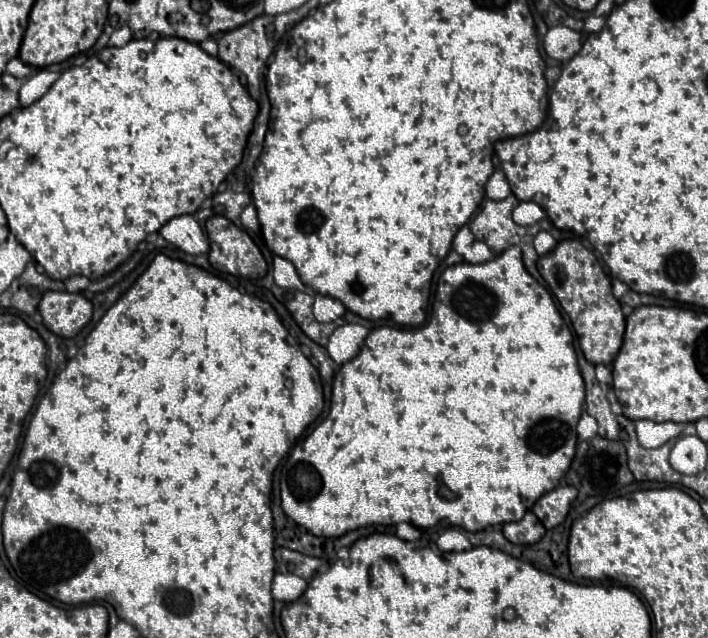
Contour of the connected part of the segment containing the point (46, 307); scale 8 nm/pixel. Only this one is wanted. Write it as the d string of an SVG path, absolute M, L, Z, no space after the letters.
M46 291L38 311L44 317L44 325L60 337L78 335L92 319L92 303L80 293Z

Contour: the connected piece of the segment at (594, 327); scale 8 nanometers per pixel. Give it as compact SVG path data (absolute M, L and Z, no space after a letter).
M566 239L560 241L554 251L538 259L538 271L560 301L562 309L568 313L584 357L594 365L610 365L622 347L626 317L618 299L612 295L610 279L598 257L578 239Z

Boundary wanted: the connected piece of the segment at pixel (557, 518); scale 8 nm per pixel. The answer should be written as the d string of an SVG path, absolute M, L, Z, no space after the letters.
M556 487L552 491L548 491L546 495L542 495L532 511L534 515L544 523L546 529L552 529L556 525L562 525L568 517L568 509L570 503L576 499L576 489L574 487Z

